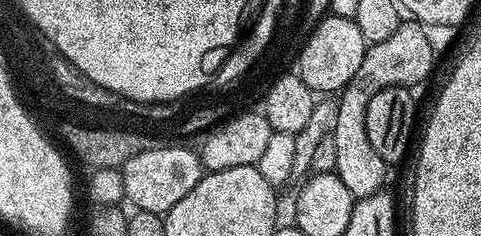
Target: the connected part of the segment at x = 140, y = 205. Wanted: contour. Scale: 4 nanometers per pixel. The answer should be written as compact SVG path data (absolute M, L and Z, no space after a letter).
M165 143L158 150L144 150L126 161L121 167L125 200L134 204L135 210L143 213L165 215L196 183L200 183L203 175L202 158L197 152L185 149L182 145Z

